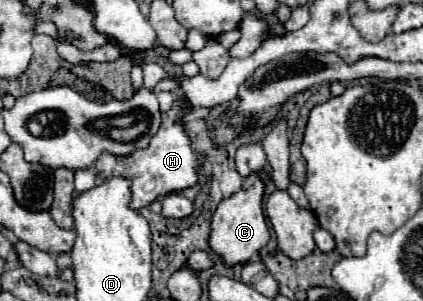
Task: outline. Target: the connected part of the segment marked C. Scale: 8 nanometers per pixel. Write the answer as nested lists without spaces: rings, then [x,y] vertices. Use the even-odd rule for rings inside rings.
[[[258,172],[258,174],[248,176],[244,180],[242,190],[230,198],[224,198],[218,204],[216,212],[212,214],[208,244],[210,244],[212,252],[218,254],[220,260],[230,268],[236,268],[238,264],[246,264],[252,258],[256,258],[258,252],[270,240],[270,230],[266,226],[264,212],[262,212],[262,196],[264,196],[264,184],[262,184],[260,172]]]

